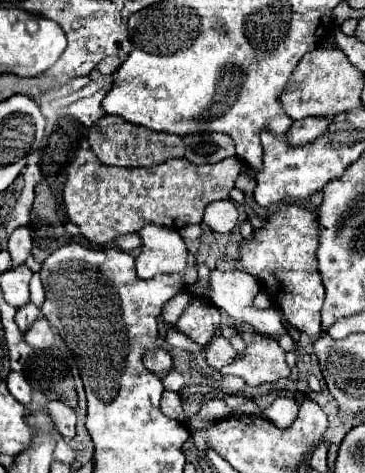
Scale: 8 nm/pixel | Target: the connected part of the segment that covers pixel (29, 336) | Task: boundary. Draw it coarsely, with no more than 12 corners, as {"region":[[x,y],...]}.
{"region":[[45,318],[25,332],[27,344],[37,350],[51,348],[55,334]]}

